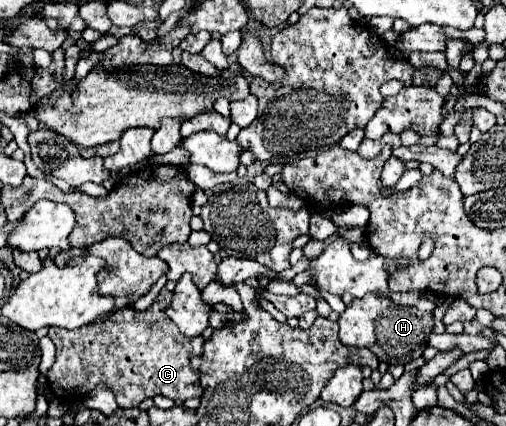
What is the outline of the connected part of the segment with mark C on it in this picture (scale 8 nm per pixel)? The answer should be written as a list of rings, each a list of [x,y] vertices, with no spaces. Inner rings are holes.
[[[167,289],[159,291],[159,297],[147,311],[133,311],[129,307],[119,309],[105,323],[91,323],[87,327],[79,327],[75,331],[67,329],[49,329],[49,337],[57,347],[57,361],[47,371],[47,379],[51,381],[53,393],[61,399],[83,399],[97,383],[105,383],[117,399],[121,409],[139,407],[145,399],[155,395],[165,395],[175,401],[187,401],[191,397],[201,397],[203,389],[199,385],[199,371],[191,367],[191,357],[203,353],[203,337],[187,339],[179,335],[179,329],[171,319],[167,319],[165,309],[171,301],[171,293]],[[97,345],[115,347],[113,363],[105,363],[105,367],[97,367],[89,371],[89,347]]]

